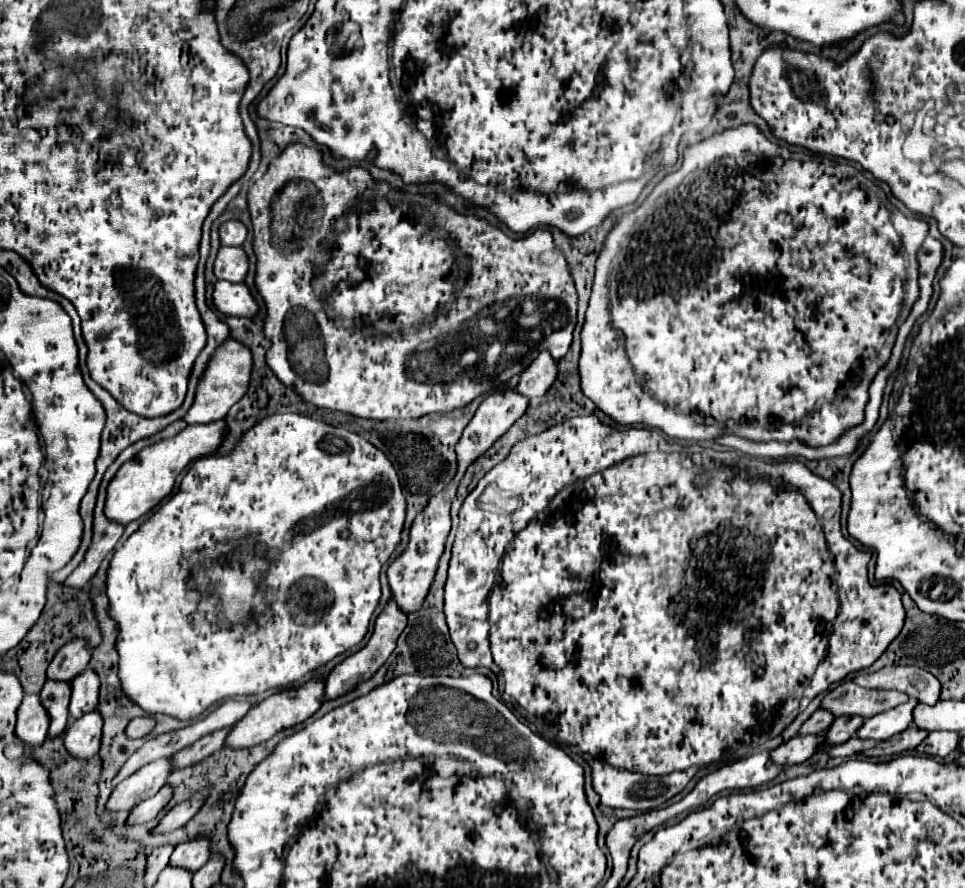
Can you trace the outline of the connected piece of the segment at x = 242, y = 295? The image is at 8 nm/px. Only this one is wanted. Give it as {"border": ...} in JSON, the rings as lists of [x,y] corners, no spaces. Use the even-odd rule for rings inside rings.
{"border":[[[216,282],[214,286],[214,304],[220,312],[228,316],[258,316],[258,302],[254,300],[250,288],[246,284],[230,284],[230,282]]]}

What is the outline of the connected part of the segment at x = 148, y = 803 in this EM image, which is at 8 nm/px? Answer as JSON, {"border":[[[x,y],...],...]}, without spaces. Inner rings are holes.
{"border":[[[164,786],[156,796],[140,802],[140,804],[132,810],[132,814],[130,814],[130,818],[128,818],[128,824],[144,824],[144,822],[154,820],[154,818],[158,816],[158,812],[166,808],[166,804],[170,802],[170,796],[172,796],[172,794],[174,794],[174,788]]]}

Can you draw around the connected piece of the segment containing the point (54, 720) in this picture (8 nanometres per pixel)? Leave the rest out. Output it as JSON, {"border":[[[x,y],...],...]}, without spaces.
{"border":[[[46,680],[40,696],[44,708],[50,714],[50,736],[58,736],[64,732],[68,722],[68,704],[70,704],[70,682],[64,680]]]}

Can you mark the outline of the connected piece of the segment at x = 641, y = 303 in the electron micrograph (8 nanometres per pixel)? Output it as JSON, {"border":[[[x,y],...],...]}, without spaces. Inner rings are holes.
{"border":[[[744,124],[736,128],[736,132],[724,130],[694,146],[694,156],[700,156],[706,168],[698,168],[698,172],[686,172],[686,176],[682,176],[680,170],[668,174],[654,188],[654,192],[644,200],[642,206],[638,206],[630,214],[620,216],[618,226],[608,234],[604,248],[598,257],[596,278],[592,286],[592,300],[590,300],[590,308],[587,308],[586,322],[582,328],[582,356],[580,356],[582,392],[604,414],[612,416],[616,422],[626,424],[626,426],[644,424],[650,428],[660,428],[668,436],[684,438],[684,440],[708,440],[708,438],[716,438],[718,434],[738,434],[750,440],[778,440],[778,442],[802,440],[812,446],[832,444],[846,428],[862,422],[864,406],[868,402],[868,386],[876,370],[888,360],[899,325],[906,320],[914,300],[918,298],[916,250],[920,248],[920,242],[926,236],[928,224],[920,218],[906,218],[892,204],[888,204],[890,208],[888,212],[888,208],[878,200],[876,196],[878,188],[870,180],[868,172],[860,172],[852,164],[846,164],[846,162],[818,160],[818,158],[802,160],[802,155],[806,154],[792,153],[787,148],[764,138],[764,134],[754,124]],[[777,156],[782,158],[773,160]],[[654,204],[658,206],[658,210],[652,210]],[[890,220],[902,238],[906,266],[902,260],[902,250],[898,248],[898,234],[894,232]],[[790,268],[798,272],[794,274],[790,272]],[[614,328],[620,330],[626,350],[622,348],[622,340],[618,338]]]}

